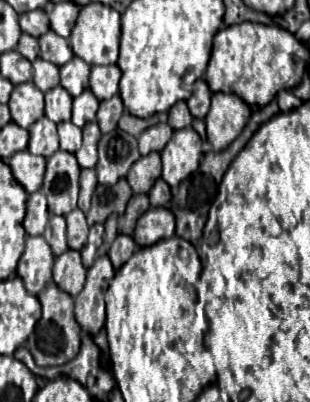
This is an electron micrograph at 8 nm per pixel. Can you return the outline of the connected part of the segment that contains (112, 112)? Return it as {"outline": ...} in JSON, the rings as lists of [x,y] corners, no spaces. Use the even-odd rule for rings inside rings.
{"outline":[[[112,96],[110,100],[102,100],[100,102],[100,110],[98,110],[98,126],[100,126],[100,132],[106,134],[106,132],[112,132],[120,120],[124,112],[124,106],[122,106],[122,100],[120,96]]]}

